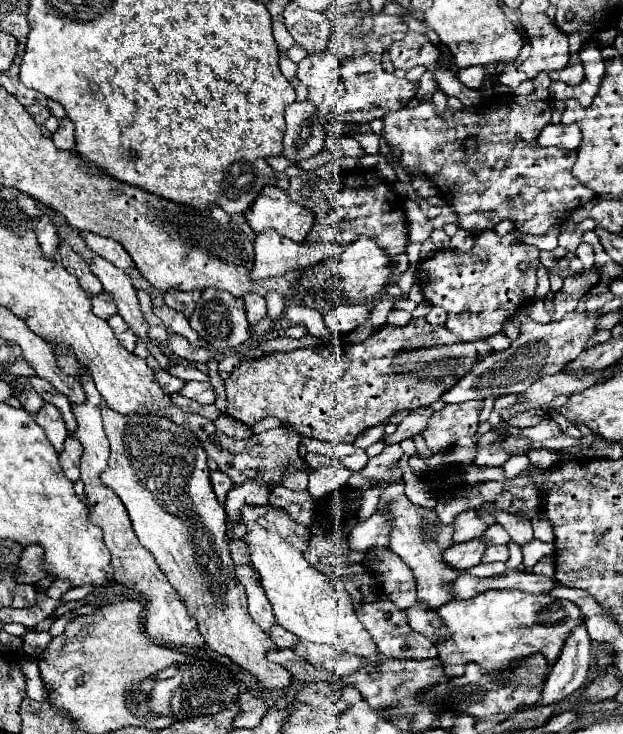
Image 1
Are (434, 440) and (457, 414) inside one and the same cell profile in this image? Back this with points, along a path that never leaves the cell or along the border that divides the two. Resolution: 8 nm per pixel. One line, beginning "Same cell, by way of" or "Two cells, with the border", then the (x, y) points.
Same cell, by way of (437, 431), (453, 421)

